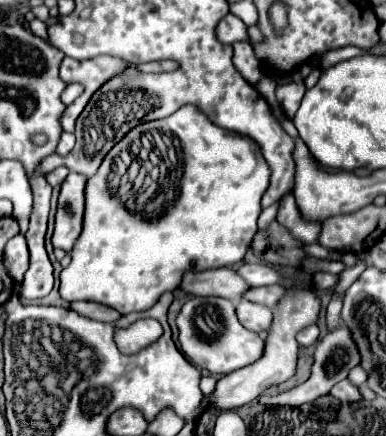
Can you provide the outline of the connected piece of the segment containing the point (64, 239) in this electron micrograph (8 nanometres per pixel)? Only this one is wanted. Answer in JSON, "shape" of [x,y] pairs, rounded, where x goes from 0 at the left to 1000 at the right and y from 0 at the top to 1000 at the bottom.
{"shape":[[[184,394],[163,422],[153,445],[153,477],[142,495],[142,532],[137,564],[168,578],[184,578],[194,550],[215,528],[215,491],[220,491],[220,422],[225,408]]]}

